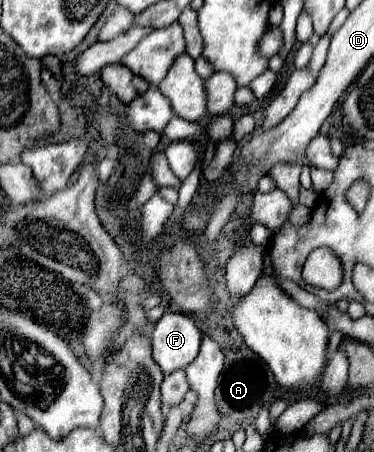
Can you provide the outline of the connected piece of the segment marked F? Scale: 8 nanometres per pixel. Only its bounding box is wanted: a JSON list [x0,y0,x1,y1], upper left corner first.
[152,313,202,375]

